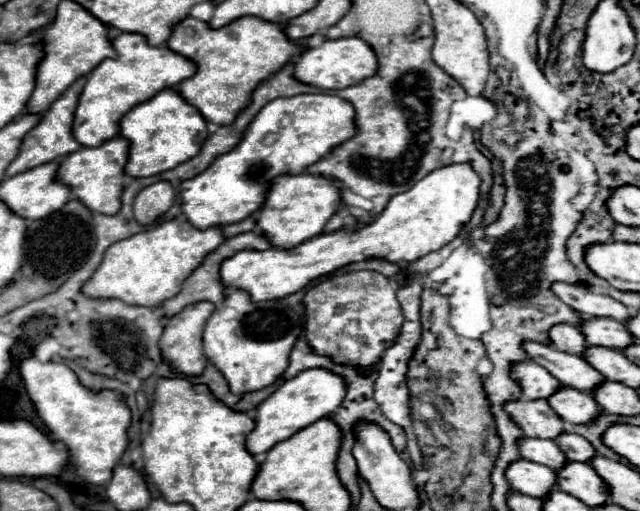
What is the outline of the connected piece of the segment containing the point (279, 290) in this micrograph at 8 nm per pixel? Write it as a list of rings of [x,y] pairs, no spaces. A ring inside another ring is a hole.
[[[452,165],[452,167],[440,167],[432,171],[432,175],[426,175],[420,183],[416,183],[410,191],[404,191],[390,199],[388,207],[374,219],[374,223],[358,227],[354,235],[346,235],[346,231],[334,231],[334,233],[322,233],[314,239],[308,239],[292,249],[266,249],[266,251],[238,251],[236,255],[228,257],[220,265],[220,281],[224,285],[224,291],[242,289],[250,295],[252,303],[260,301],[272,301],[272,299],[284,299],[296,291],[302,291],[310,281],[332,273],[352,261],[362,261],[368,257],[382,257],[392,263],[410,263],[420,257],[424,257],[430,251],[442,249],[446,243],[450,243],[464,223],[472,217],[480,197],[480,177],[472,171],[468,165]]]

